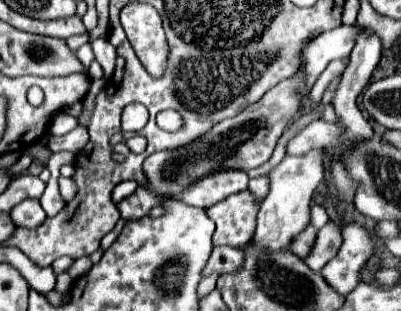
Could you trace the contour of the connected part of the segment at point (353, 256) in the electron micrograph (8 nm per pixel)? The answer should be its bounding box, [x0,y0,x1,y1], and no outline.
[321,223,375,293]

